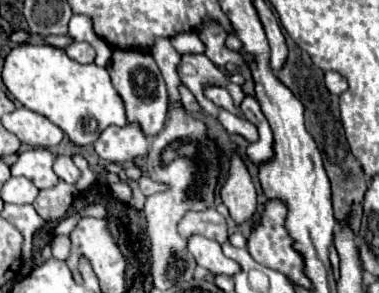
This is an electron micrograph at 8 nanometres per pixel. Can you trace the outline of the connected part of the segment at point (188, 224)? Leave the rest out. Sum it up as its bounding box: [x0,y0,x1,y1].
[178,208,228,242]

